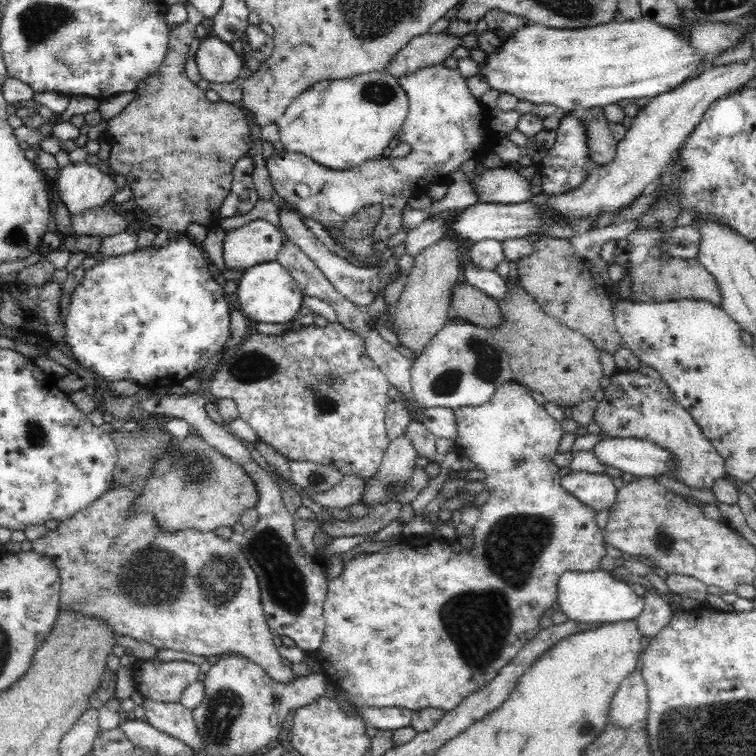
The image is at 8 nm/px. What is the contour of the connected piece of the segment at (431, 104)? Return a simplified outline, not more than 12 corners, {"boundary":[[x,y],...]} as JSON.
{"boundary":[[442,64],[402,80],[410,152],[352,170],[274,152],[280,198],[342,246],[382,204],[376,242],[432,182],[486,156],[490,110]]}

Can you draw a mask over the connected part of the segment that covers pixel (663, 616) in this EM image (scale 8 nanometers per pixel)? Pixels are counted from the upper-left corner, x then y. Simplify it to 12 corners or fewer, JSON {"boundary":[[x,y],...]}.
{"boundary":[[646,592],[644,612],[636,618],[644,638],[654,640],[674,612]]}

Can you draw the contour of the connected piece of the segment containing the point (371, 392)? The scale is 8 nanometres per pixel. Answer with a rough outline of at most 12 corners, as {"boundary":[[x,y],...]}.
{"boundary":[[340,322],[218,364],[258,442],[372,480],[390,382]]}

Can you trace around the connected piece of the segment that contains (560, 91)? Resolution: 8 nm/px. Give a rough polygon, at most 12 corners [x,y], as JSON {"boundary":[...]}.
{"boundary":[[528,22],[478,64],[570,114],[674,92],[742,32]]}

